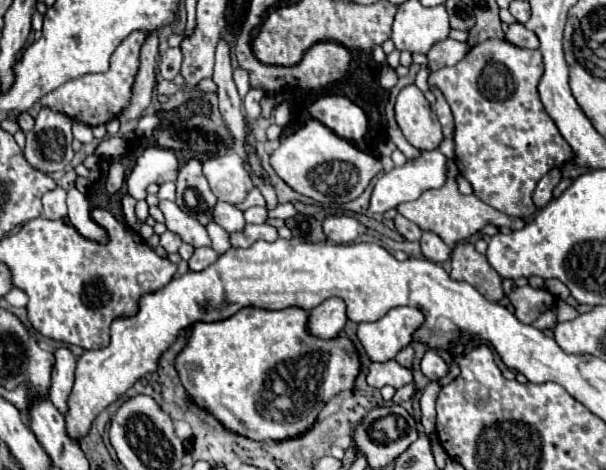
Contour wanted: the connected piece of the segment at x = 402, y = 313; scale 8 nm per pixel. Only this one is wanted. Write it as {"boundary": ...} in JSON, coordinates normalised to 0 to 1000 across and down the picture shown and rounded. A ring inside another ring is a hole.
{"boundary":[[[686,653],[644,657],[630,679],[591,691],[591,721],[614,768],[637,772],[660,743],[677,734],[683,709],[700,687],[700,666]]]}

